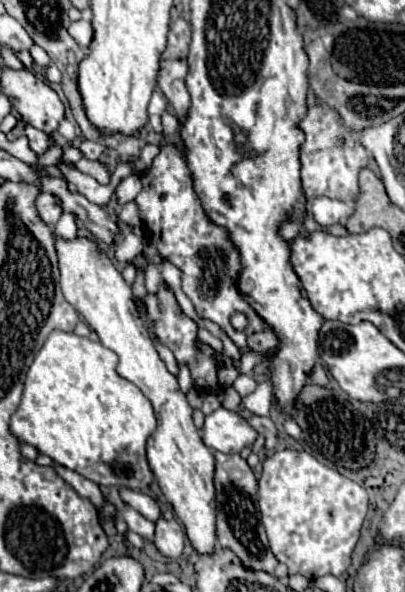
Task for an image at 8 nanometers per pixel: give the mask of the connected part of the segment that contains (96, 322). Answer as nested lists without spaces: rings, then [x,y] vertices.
[[[55,236],[55,248],[59,258],[60,286],[65,300],[85,318],[85,322],[99,334],[101,344],[119,356],[117,372],[133,382],[153,404],[155,416],[157,416],[157,430],[147,440],[147,460],[149,466],[159,480],[159,486],[167,498],[167,502],[173,506],[175,516],[185,526],[187,538],[197,554],[213,554],[217,548],[217,534],[215,534],[215,514],[217,514],[217,500],[215,500],[215,486],[213,486],[213,470],[215,470],[215,458],[213,452],[203,444],[199,430],[193,424],[193,408],[187,404],[185,394],[179,390],[177,378],[165,368],[163,360],[159,358],[157,350],[153,348],[151,336],[143,326],[143,318],[137,310],[135,296],[127,282],[123,280],[121,272],[117,270],[115,262],[99,248],[97,240],[87,236],[77,236],[73,240],[63,240]]]

